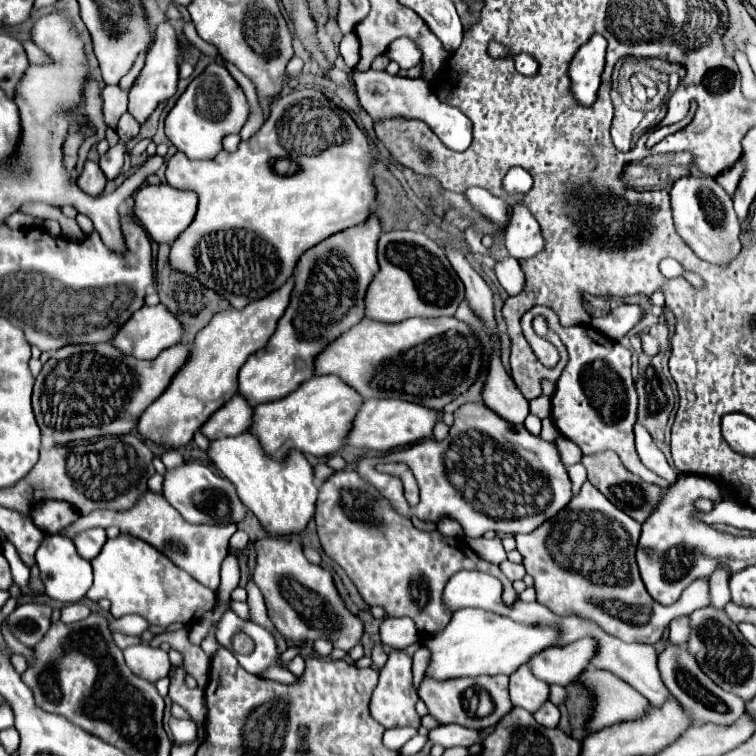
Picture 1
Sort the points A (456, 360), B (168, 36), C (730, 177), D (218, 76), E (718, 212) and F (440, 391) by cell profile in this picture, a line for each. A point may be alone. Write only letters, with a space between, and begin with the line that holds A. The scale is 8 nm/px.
A F
B
C
D
E

